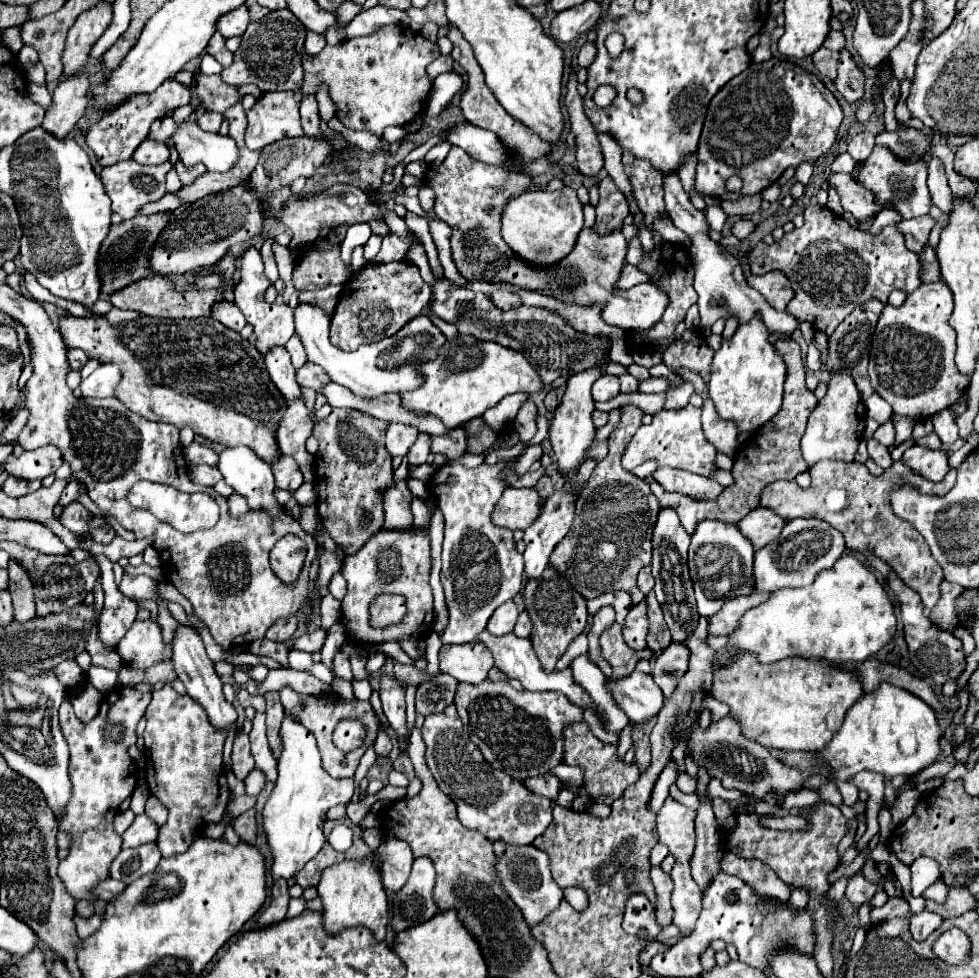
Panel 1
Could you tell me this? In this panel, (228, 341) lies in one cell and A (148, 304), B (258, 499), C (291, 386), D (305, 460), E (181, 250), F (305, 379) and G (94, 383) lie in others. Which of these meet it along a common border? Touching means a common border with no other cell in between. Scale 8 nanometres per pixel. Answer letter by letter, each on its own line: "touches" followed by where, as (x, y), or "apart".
A: touches (176, 317)
B: touches (251, 450)
C: touches (272, 380)
D: touches (276, 428)
E: apart
F: apart
G: touches (120, 373)

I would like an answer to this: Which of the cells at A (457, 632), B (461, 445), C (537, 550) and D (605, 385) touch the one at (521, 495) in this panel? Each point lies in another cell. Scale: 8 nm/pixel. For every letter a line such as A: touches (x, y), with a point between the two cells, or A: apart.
A: touches (493, 511)
B: apart
C: touches (536, 516)
D: apart

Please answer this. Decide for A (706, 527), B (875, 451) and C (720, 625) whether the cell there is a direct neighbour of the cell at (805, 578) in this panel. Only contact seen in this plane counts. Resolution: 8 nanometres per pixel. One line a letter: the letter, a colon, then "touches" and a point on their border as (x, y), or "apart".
A: touches (752, 570)
B: apart
C: touches (762, 591)

